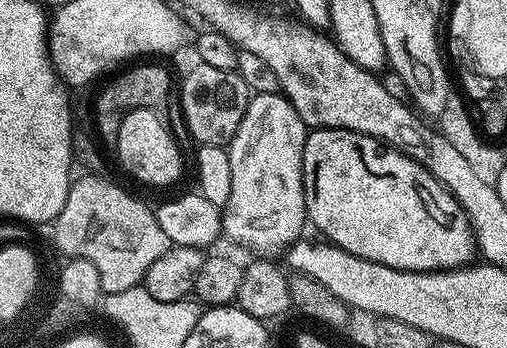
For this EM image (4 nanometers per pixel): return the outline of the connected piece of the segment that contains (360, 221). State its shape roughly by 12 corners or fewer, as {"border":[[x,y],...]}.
{"border":[[305,137],[305,215],[404,272],[468,265],[468,220],[416,160]]}

